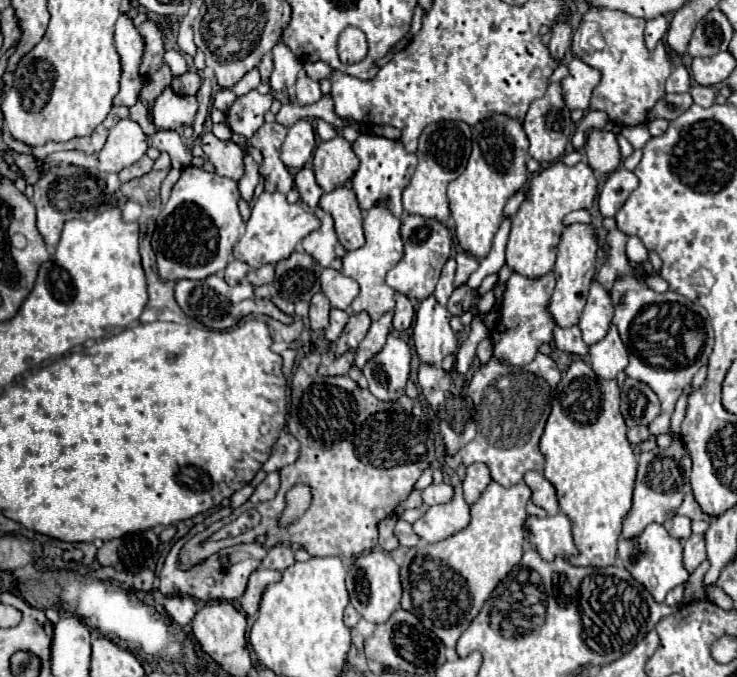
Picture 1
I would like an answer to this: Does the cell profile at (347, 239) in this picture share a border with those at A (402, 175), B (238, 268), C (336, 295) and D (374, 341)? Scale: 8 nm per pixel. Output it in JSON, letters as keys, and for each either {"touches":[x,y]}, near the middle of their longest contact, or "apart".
{"A":{"touches":[357,201]},"B":"apart","C":"apart","D":"apart"}

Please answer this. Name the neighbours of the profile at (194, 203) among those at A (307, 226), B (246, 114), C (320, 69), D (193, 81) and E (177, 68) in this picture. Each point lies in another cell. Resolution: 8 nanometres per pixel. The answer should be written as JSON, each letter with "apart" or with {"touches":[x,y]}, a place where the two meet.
{"A":{"touches":[237,240]},"B":"apart","C":"apart","D":"apart","E":"apart"}

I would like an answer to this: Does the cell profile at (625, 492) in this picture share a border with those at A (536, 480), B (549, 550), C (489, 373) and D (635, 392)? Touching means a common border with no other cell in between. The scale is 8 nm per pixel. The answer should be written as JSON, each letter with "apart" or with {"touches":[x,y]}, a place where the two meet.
{"A":{"touches":[554,488]},"B":{"touches":[572,533]},"C":{"touches":[545,424]},"D":{"touches":[619,410]}}

